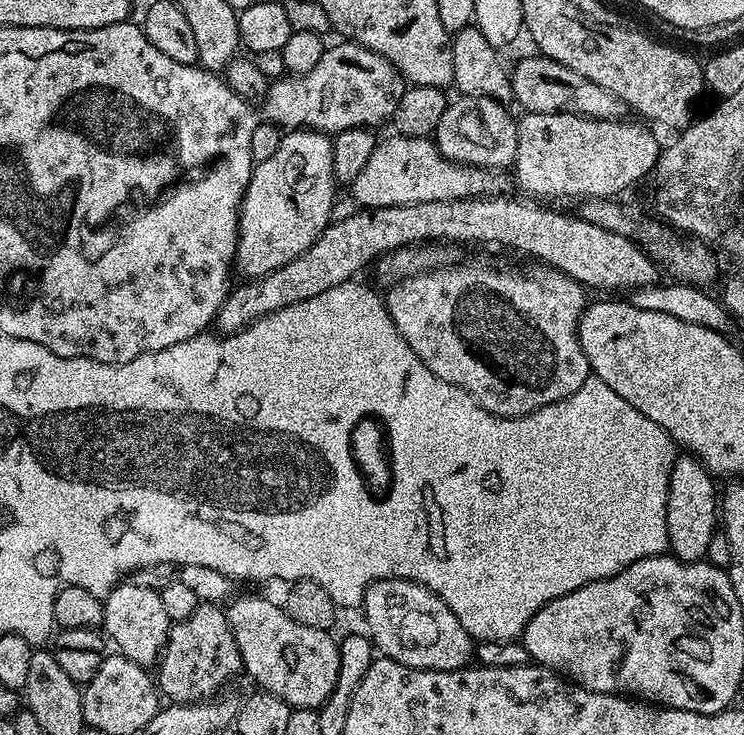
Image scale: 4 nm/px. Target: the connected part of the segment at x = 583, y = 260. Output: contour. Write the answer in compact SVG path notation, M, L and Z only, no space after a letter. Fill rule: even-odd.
M501 194L499 196L475 196L469 200L435 200L434 202L418 202L417 204L399 204L398 206L390 206L389 208L358 210L352 216L341 216L333 219L328 227L325 228L324 233L314 242L314 246L310 246L310 250L298 254L298 258L294 258L294 262L286 262L286 266L282 266L278 270L274 270L265 276L257 276L249 279L247 282L244 282L244 285L242 285L241 288L238 288L238 286L233 287L230 293L228 293L228 297L222 302L221 308L216 313L214 328L217 328L217 330L215 329L215 331L220 334L240 332L246 326L253 324L258 318L262 318L266 314L274 314L274 310L282 310L286 306L294 306L298 302L306 302L306 298L314 298L318 294L322 294L334 286L349 283L353 278L359 277L356 275L358 275L368 263L369 267L373 262L379 260L381 256L386 256L390 252L402 250L407 246L414 246L423 242L432 242L428 240L458 240L460 242L469 240L472 244L501 244L504 248L513 248L516 252L526 252L528 255L534 256L536 259L541 260L539 262L541 265L555 268L556 271L566 274L570 278L574 278L579 284L583 284L585 289L592 290L592 288L597 288L597 290L600 291L600 294L624 294L620 292L631 294L635 292L637 288L649 288L652 284L657 283L658 276L656 276L656 272L658 273L658 265L656 261L636 243L635 239L618 234L614 230L602 230L602 226L594 226L594 222L586 222L578 214L567 216L566 213L555 212L552 208L539 208L539 206L536 205L539 203L533 202L531 199L523 199L524 200L515 200L515 198L512 197L512 194Z

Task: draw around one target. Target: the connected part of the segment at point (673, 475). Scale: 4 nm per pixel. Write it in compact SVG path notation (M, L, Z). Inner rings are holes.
M691 454L677 455L668 475L668 501L664 531L671 555L681 562L700 562L707 557L710 538L718 535L718 488L711 472Z

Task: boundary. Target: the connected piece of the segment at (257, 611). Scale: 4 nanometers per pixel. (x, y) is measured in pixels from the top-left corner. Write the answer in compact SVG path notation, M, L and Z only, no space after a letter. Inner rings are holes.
M238 596L227 605L226 611L242 654L243 671L249 672L263 691L282 698L293 710L319 709L338 682L340 645L337 637L332 637L331 631L298 626L279 603L271 604L260 596Z

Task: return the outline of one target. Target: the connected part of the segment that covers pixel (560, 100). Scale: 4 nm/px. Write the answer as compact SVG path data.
M533 54L524 56L511 69L512 95L515 103L521 104L524 112L538 114L554 114L555 112L569 112L579 116L589 116L599 120L618 120L625 115L626 105L622 98L610 94L598 82L590 82L590 78L582 78L578 70L570 70L570 66L562 66L549 56Z

